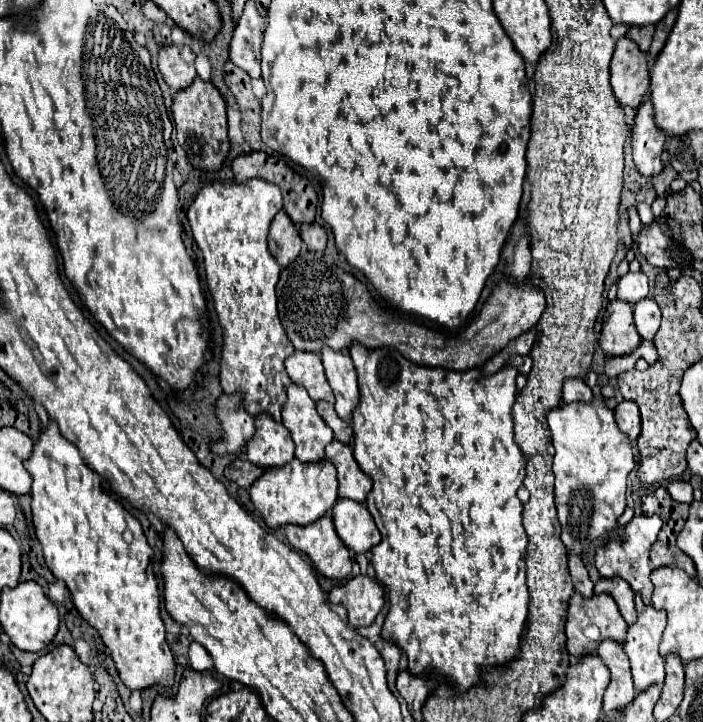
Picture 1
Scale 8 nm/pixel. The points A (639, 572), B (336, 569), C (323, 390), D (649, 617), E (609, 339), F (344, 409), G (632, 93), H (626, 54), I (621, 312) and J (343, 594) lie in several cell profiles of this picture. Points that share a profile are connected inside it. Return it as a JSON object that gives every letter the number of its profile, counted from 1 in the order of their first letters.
{"A":1,"B":2,"C":3,"D":4,"E":5,"F":6,"G":7,"H":7,"I":5,"J":8}

